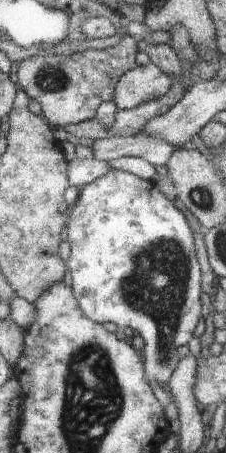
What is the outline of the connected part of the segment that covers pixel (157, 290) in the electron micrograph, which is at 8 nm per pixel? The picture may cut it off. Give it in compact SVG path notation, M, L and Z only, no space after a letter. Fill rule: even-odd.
M111 169L79 192L66 225L71 246L67 267L71 271L73 295L90 320L100 324L111 321L119 329L129 327L143 337L144 352L141 356L147 383L167 390L181 359L177 348L188 345L193 338L193 329L202 317L201 270L193 231L185 216L159 192L155 183L131 172Z

